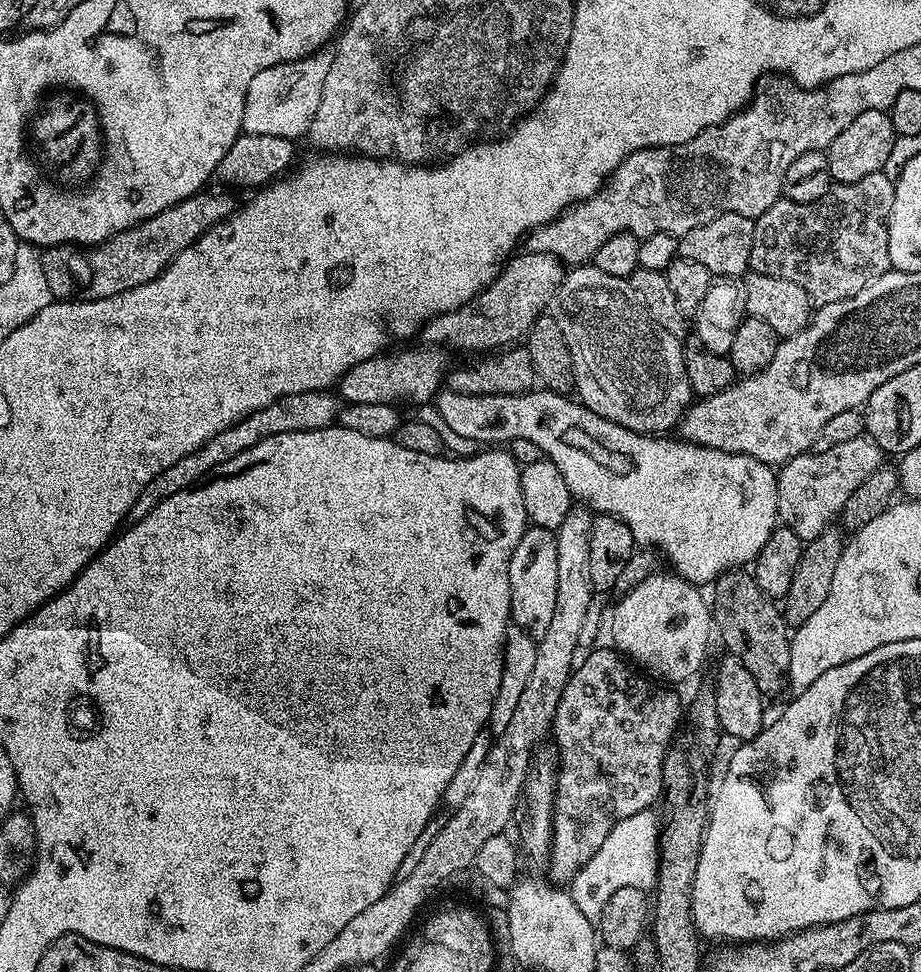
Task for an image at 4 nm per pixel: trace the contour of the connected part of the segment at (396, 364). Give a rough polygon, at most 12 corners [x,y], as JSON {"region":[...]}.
{"region":[[440,346],[354,365],[339,399],[415,406],[435,401],[448,360]]}

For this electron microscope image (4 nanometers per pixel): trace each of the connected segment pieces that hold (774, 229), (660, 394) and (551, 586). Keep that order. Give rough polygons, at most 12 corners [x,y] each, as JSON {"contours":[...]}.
{"contours":[[[894,180],[755,217],[749,269],[817,305],[892,268]],[[573,267],[550,314],[579,403],[664,434],[694,400],[683,343],[625,277]],[[551,528],[510,554],[511,623],[540,641],[558,603]]]}

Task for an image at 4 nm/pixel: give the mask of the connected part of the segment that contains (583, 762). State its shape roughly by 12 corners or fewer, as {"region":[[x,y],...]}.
{"region":[[620,652],[573,667],[550,736],[560,886],[664,791],[679,694]]}

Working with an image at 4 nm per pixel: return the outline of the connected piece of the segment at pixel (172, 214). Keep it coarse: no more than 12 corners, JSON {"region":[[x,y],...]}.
{"region":[[201,190],[91,249],[97,300],[142,286],[238,201]]}

